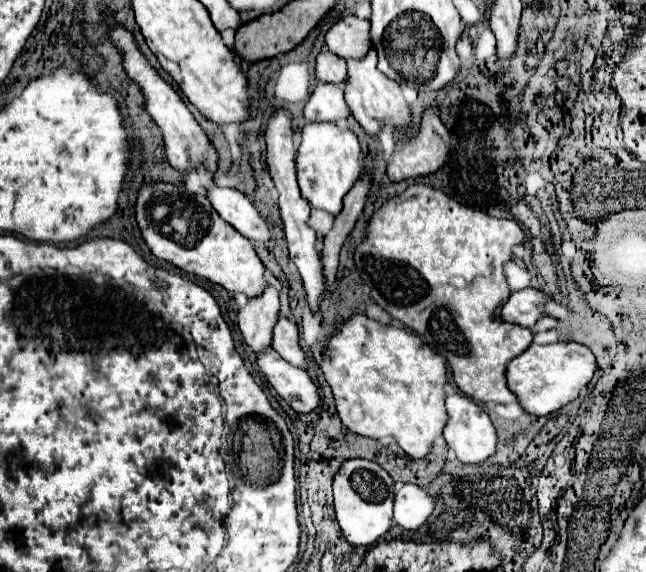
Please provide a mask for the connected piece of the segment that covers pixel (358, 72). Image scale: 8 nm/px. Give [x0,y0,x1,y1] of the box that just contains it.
[344,46,410,136]

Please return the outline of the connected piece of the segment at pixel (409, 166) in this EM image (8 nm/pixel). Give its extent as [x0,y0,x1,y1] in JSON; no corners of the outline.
[386,106,450,182]

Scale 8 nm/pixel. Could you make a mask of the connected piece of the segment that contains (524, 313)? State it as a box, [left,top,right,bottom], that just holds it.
[500,288,544,326]

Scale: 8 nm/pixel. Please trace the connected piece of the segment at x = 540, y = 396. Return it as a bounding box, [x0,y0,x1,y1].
[506,342,596,416]

